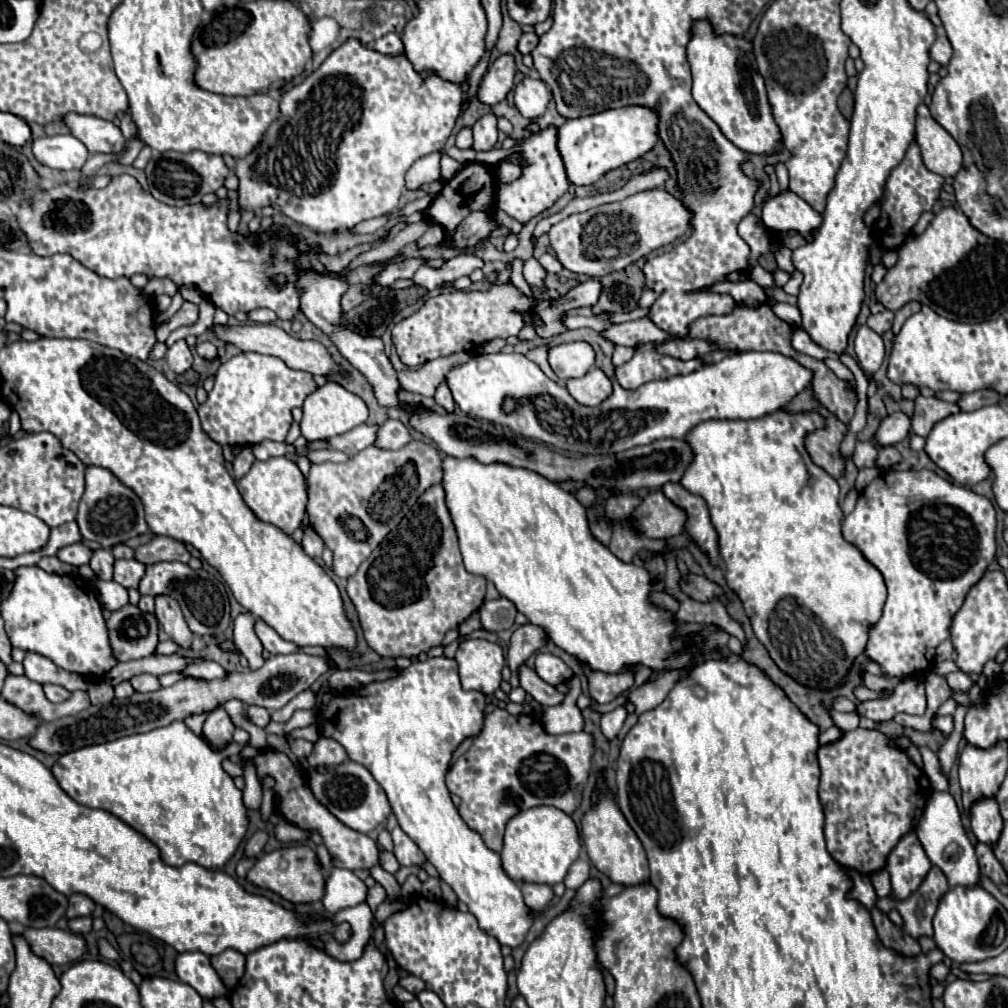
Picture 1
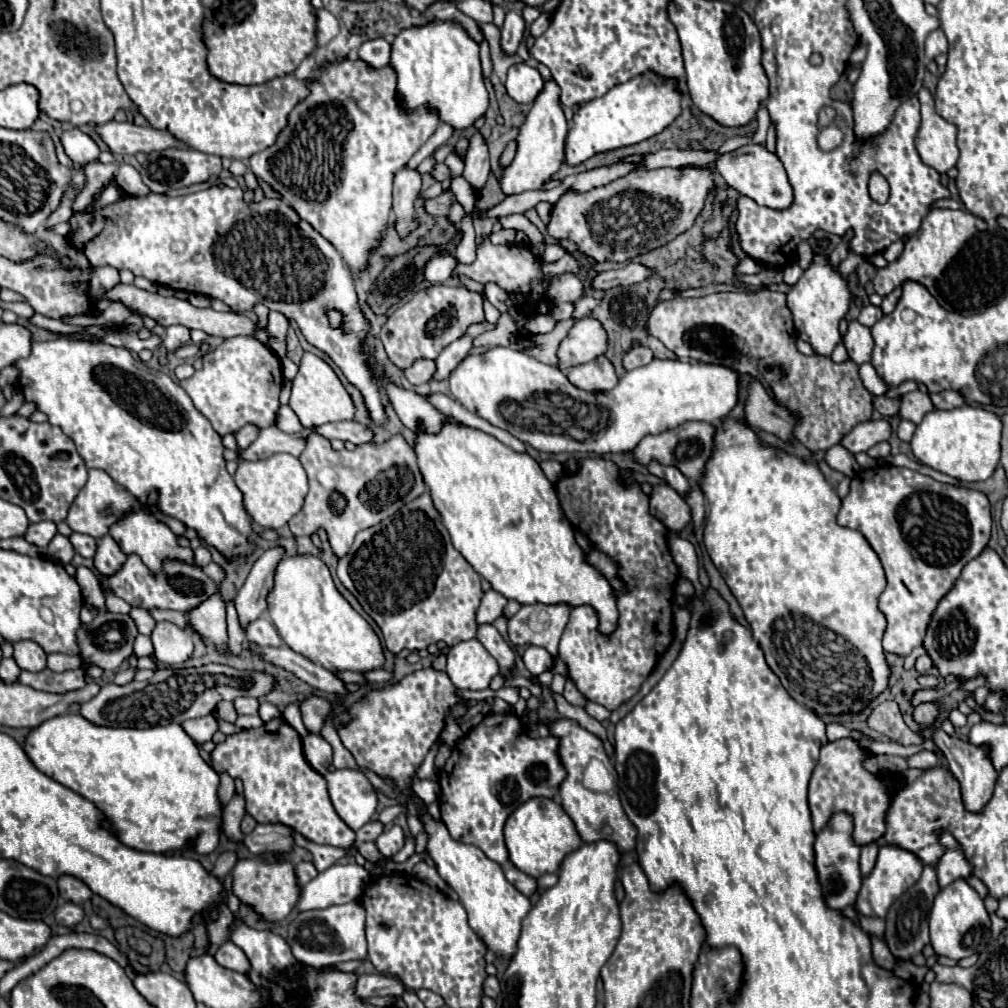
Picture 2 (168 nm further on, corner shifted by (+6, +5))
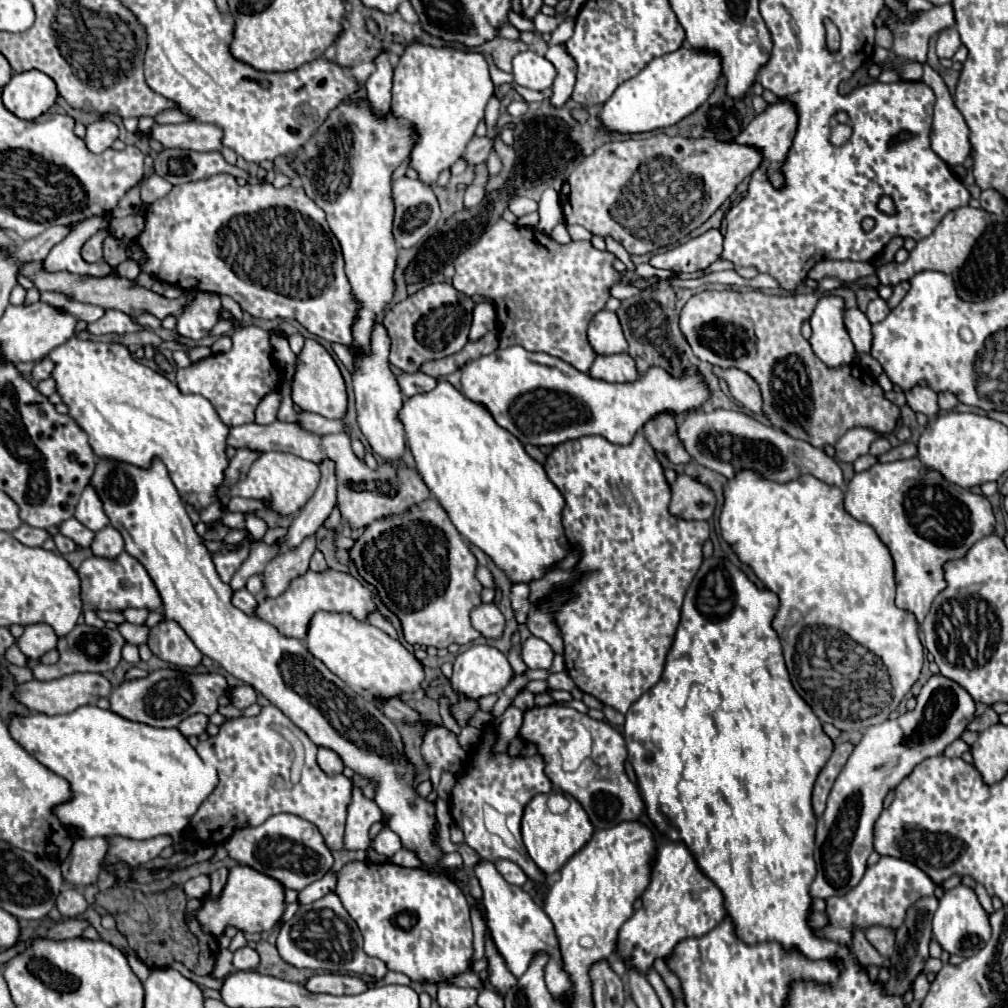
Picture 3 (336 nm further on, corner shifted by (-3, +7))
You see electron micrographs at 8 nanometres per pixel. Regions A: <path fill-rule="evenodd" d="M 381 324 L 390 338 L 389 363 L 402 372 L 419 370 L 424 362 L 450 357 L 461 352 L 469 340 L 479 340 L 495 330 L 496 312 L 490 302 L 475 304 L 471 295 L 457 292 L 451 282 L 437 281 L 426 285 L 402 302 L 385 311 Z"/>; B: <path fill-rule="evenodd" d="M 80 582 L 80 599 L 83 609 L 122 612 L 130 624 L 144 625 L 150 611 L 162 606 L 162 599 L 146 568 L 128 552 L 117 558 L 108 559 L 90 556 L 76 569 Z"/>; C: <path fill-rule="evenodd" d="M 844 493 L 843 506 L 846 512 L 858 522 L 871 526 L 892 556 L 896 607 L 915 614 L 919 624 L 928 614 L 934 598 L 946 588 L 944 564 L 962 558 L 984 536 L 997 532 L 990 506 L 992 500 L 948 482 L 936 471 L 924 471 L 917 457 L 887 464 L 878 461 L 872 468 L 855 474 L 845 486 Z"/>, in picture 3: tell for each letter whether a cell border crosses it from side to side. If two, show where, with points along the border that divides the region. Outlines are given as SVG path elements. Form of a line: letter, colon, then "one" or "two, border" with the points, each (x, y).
A: two, border (475, 304), (471, 312), (472, 318), (468, 331), (469, 338)
B: two, border (150, 610), (145, 607), (128, 607), (122, 612)
C: one

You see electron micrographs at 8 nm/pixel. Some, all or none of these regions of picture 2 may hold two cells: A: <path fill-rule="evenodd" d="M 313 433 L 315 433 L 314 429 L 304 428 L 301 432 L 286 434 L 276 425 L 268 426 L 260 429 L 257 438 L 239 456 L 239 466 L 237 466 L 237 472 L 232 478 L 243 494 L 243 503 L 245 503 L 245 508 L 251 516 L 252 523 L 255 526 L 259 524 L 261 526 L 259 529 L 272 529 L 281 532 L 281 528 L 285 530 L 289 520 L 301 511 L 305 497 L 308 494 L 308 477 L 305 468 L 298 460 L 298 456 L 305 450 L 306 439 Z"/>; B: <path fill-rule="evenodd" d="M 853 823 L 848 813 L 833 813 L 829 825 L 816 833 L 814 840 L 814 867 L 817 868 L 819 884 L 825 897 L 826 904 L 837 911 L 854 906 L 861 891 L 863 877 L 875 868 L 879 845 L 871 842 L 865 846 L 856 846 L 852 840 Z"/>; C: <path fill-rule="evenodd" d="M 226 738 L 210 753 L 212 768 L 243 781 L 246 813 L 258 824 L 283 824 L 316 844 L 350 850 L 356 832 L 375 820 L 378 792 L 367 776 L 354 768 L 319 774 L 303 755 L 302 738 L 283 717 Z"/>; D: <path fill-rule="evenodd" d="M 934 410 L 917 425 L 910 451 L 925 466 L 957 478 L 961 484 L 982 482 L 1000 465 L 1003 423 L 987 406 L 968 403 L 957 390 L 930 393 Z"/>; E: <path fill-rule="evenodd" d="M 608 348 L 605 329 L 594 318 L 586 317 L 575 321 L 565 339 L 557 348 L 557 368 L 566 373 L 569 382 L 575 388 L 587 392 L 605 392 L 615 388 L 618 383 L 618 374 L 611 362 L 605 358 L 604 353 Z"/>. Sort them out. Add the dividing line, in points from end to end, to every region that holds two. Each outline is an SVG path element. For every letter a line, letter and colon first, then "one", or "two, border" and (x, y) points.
A: two, border (297, 457), (290, 453), (278, 452), (262, 459), (240, 459)
B: two, border (861, 847), (859, 850), (859, 870), (862, 877)
C: two, border (323, 775), (328, 797), (334, 811), (355, 832)
D: two, border (967, 402), (952, 409), (934, 409)
E: two, border (603, 355), (598, 355), (589, 361), (575, 365), (565, 372)

